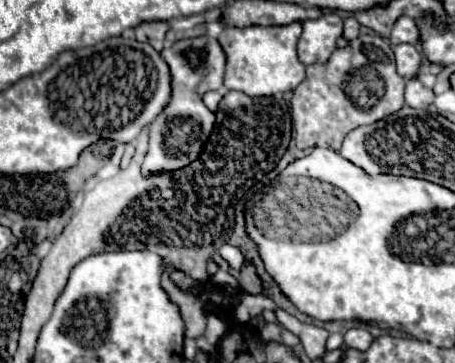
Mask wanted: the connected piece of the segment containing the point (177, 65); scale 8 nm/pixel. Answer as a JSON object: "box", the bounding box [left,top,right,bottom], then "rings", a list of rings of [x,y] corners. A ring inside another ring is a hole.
{"box":[141,36,225,178],"rings":[[[209,36],[177,40],[173,46],[163,48],[161,56],[171,70],[171,98],[163,112],[149,124],[149,150],[141,166],[145,178],[181,170],[201,156],[205,142],[213,132],[215,114],[203,104],[199,86],[207,80],[207,90],[219,88],[225,72],[225,54],[219,42]]]}

